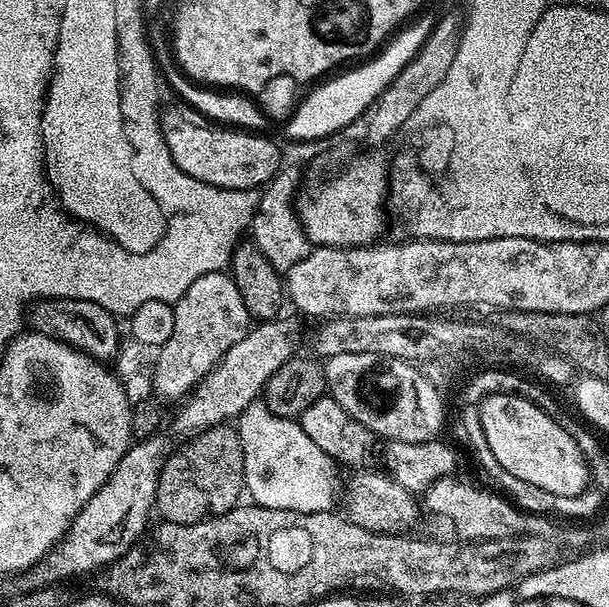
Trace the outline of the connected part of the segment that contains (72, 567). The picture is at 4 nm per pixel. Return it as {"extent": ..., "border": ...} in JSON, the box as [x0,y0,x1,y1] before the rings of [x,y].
{"extent":[30,433,169,585],"border":[[[163,433],[133,442],[102,489],[98,489],[98,493],[94,493],[94,497],[90,497],[90,501],[86,501],[83,509],[74,516],[62,542],[31,568],[30,576],[36,582],[33,584],[56,585],[64,581],[60,579],[72,579],[87,571],[99,572],[109,563],[121,559],[149,526],[148,514],[153,514],[156,506],[158,477],[169,451],[168,439]]]}

